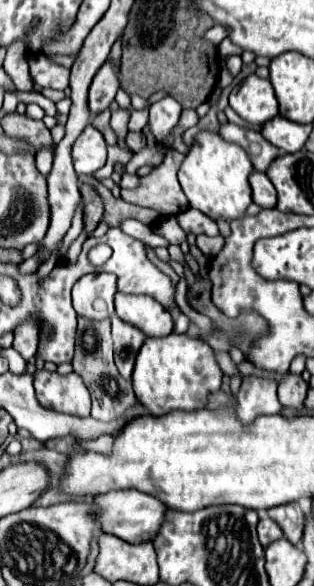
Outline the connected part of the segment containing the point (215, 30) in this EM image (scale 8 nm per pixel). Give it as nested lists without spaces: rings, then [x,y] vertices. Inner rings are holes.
[[[214,25],[212,29],[208,29],[206,39],[208,39],[208,41],[212,41],[212,45],[218,45],[226,35],[228,35],[228,29],[226,29],[224,25]]]

